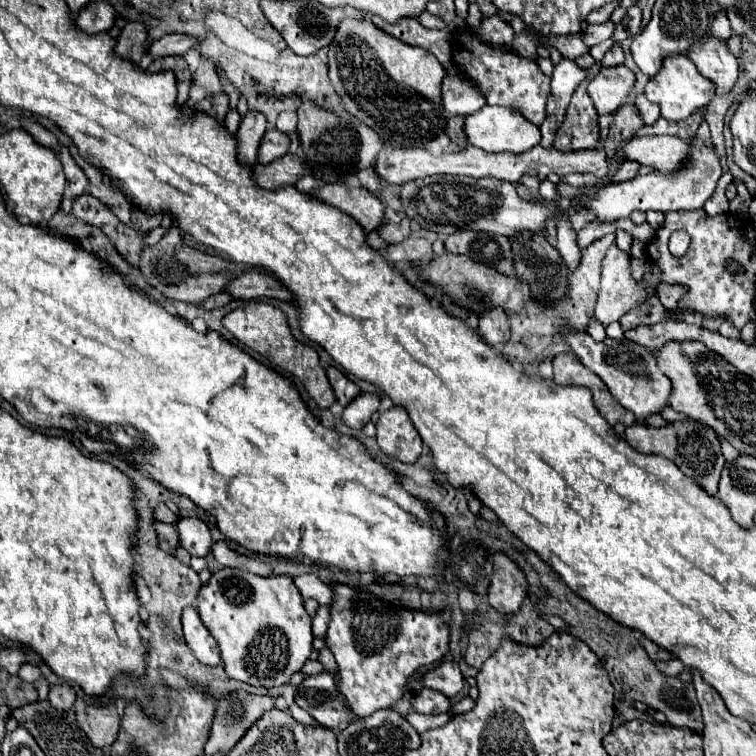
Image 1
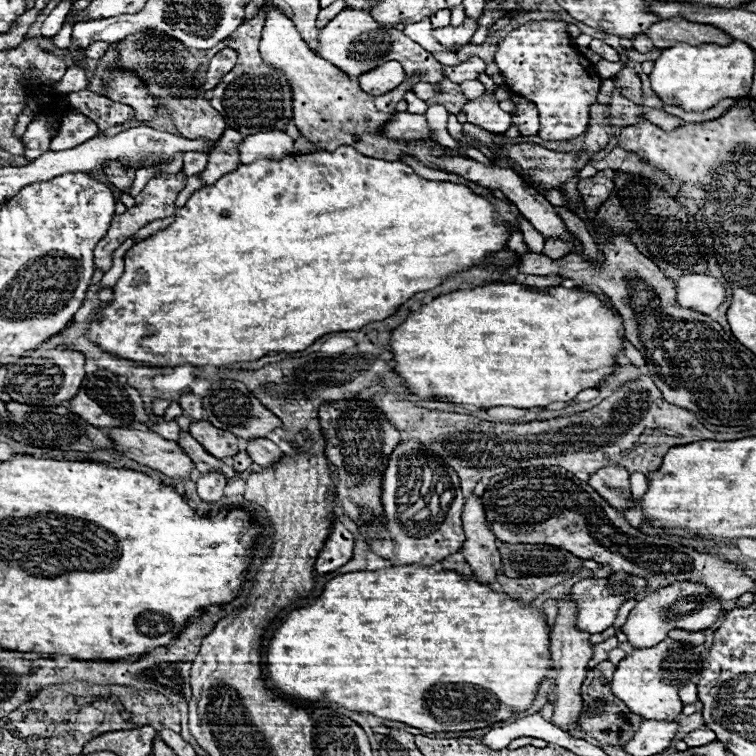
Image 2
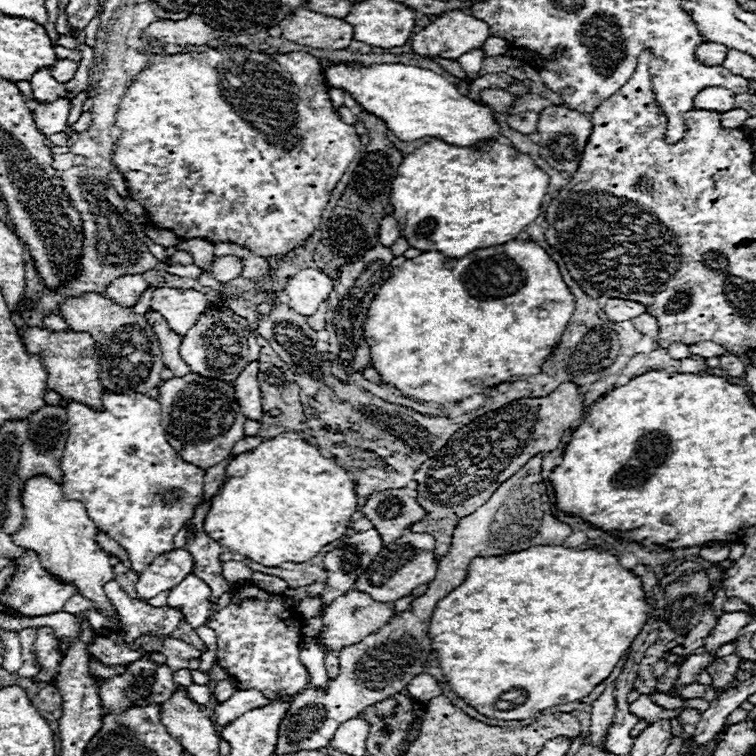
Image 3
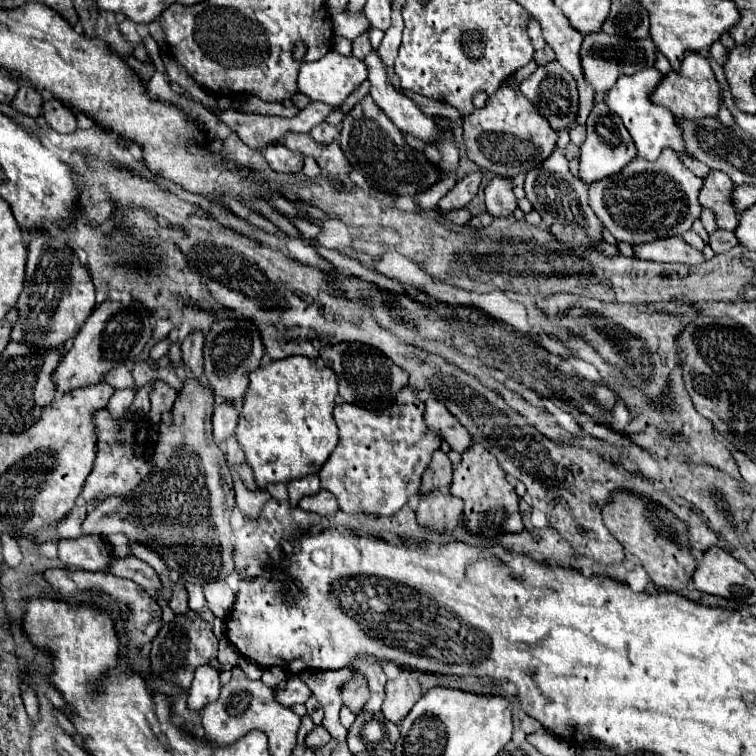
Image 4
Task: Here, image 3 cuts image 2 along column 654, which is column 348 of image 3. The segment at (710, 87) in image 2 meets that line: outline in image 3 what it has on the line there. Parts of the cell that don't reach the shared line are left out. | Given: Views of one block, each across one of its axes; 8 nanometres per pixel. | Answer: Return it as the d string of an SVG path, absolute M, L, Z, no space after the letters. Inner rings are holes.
M338 62L324 72L330 86L346 90L366 112L378 116L400 140L434 136L458 146L474 146L500 134L488 106L476 104L462 96L440 74L406 64L354 64Z

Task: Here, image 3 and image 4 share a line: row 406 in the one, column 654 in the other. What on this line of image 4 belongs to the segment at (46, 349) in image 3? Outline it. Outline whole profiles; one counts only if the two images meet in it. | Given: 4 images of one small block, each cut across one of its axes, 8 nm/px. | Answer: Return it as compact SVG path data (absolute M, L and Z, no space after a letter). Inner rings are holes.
M690 52L682 60L682 68L678 72L670 72L664 76L658 90L652 92L652 100L656 104L668 108L678 118L688 118L688 120L708 118L708 116L716 118L720 112L720 106L722 106L722 88L714 76L714 70L710 66L708 58L704 58L702 54Z

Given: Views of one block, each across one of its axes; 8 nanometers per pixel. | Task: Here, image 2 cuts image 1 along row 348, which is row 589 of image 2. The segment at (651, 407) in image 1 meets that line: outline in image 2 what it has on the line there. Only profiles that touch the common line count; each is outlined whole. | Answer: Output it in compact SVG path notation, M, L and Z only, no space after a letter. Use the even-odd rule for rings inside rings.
M612 572L608 578L586 578L586 580L576 582L570 592L570 598L578 604L578 624L576 626L590 634L604 632L606 628L614 624L618 608L626 600L638 600L636 596L644 596L646 586L648 586L646 578L632 576L628 572Z

